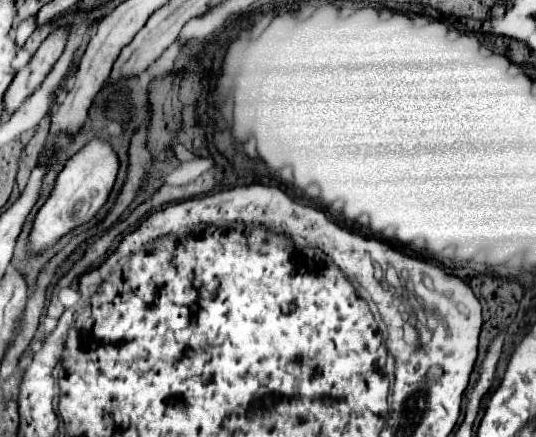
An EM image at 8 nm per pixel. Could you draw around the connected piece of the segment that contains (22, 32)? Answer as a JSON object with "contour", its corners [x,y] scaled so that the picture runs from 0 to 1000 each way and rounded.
{"contour":[[[56,39],[56,48],[41,48],[41,57],[34,57],[34,66],[30,66],[30,103],[34,103],[34,112],[45,108],[49,89],[60,80],[60,71],[63,71],[63,39]]]}

